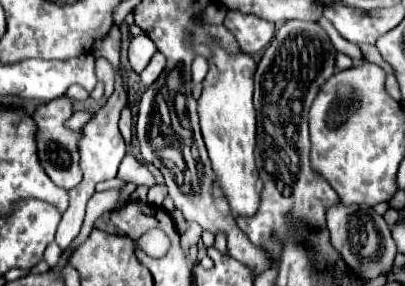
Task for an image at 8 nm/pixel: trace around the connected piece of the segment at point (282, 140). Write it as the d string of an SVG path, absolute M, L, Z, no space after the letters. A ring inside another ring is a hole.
M286 21L270 41L256 69L256 169L264 181L260 209L252 217L240 217L238 227L254 245L268 249L274 260L282 250L282 239L293 231L292 221L300 221L311 229L326 225L328 207L340 203L336 191L310 167L308 111L328 77L334 75L334 47L326 31L318 23Z

